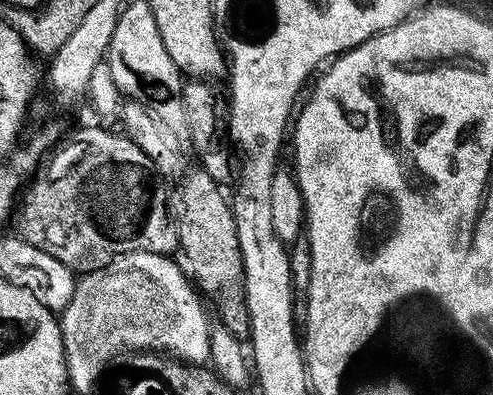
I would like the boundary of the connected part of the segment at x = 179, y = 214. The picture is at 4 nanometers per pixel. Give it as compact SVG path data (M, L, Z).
M127 100L121 106L121 117L121 128L125 136L132 138L136 147L148 154L151 162L156 163L161 172L163 169L172 180L178 181L178 189L182 193L171 192L168 204L172 210L185 272L212 309L214 304L214 309L218 312L217 320L221 325L228 327L228 331L232 331L232 335L239 339L249 338L250 316L246 306L246 292L242 286L240 239L236 239L234 211L227 194L225 197L218 190L221 189L219 182L214 181L208 171L197 164L186 165L185 159L170 146L169 139L162 134L163 126L154 120L153 114L143 105L135 100Z

